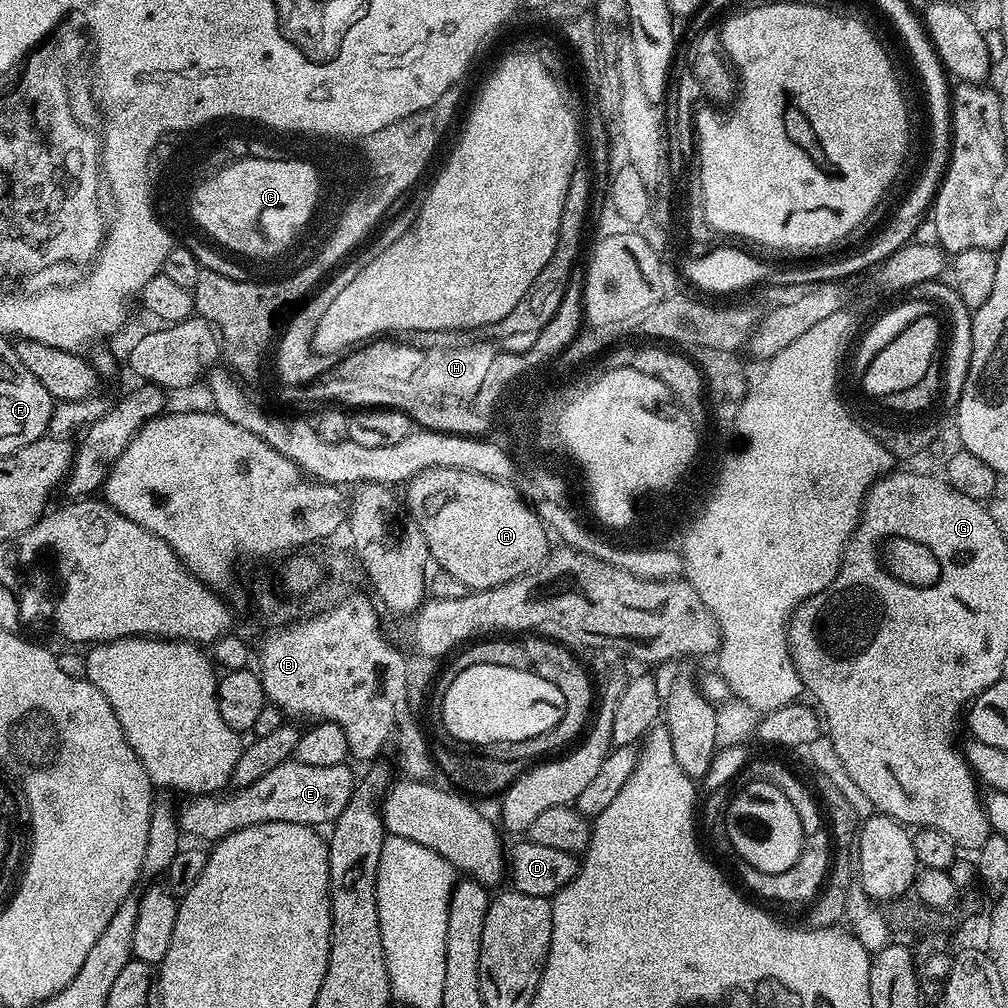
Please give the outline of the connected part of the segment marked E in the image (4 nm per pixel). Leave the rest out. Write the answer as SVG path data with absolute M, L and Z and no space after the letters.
M296 759L284 761L283 764L274 766L270 774L262 774L258 782L254 782L245 788L236 788L227 794L192 794L187 797L184 805L179 805L178 819L180 821L181 833L197 836L200 840L215 842L223 836L234 834L251 824L262 822L294 822L295 824L306 824L309 826L331 825L332 821L346 810L346 806L352 800L354 787L352 788L352 772L347 763L338 766L306 766Z

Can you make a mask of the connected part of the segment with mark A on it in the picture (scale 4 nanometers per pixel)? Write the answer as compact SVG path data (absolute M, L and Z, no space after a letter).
M427 468L408 481L406 491L407 515L426 538L429 557L435 563L437 560L444 567L441 569L463 584L465 589L493 588L525 576L527 572L537 568L550 551L549 529L530 507L529 501L511 483L466 470Z

